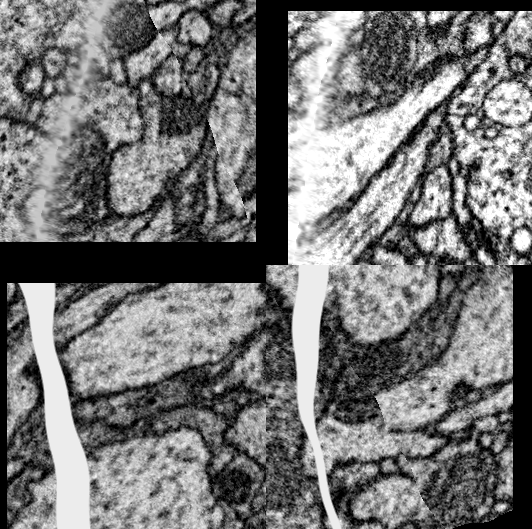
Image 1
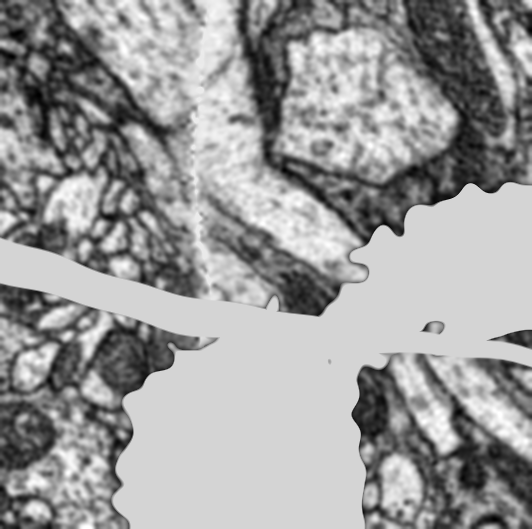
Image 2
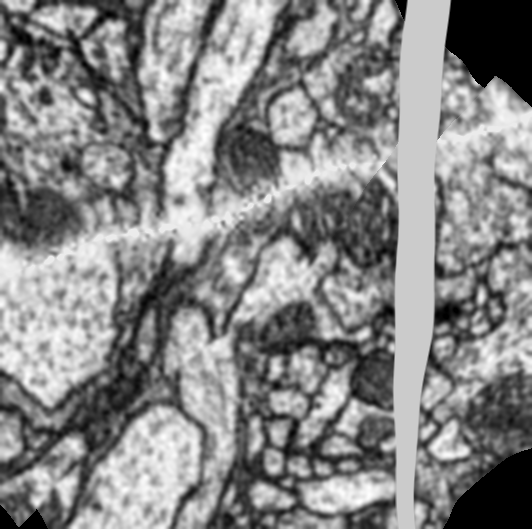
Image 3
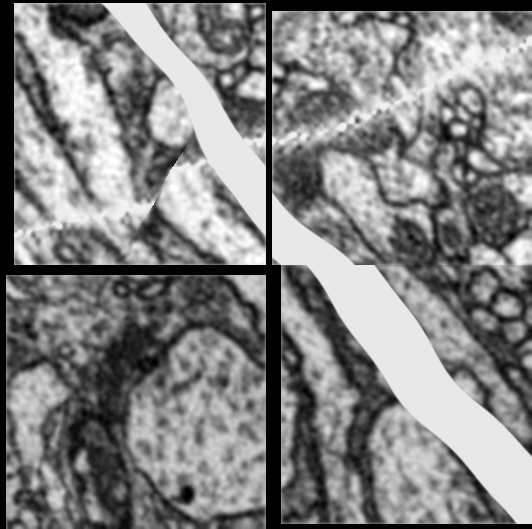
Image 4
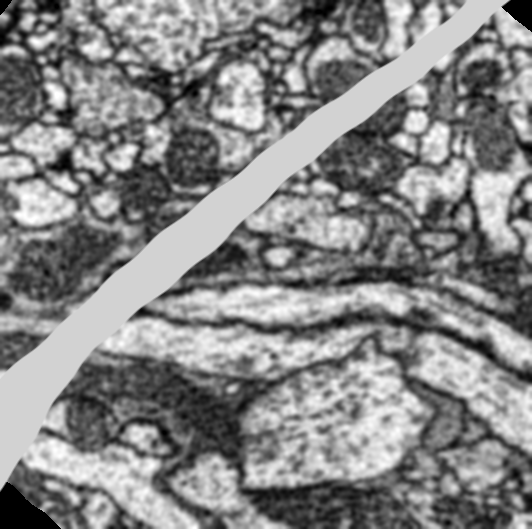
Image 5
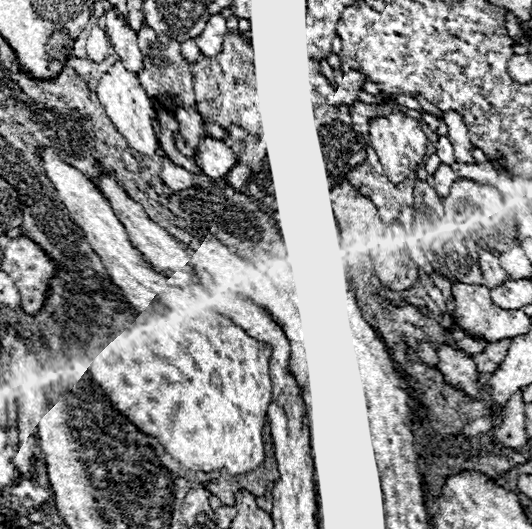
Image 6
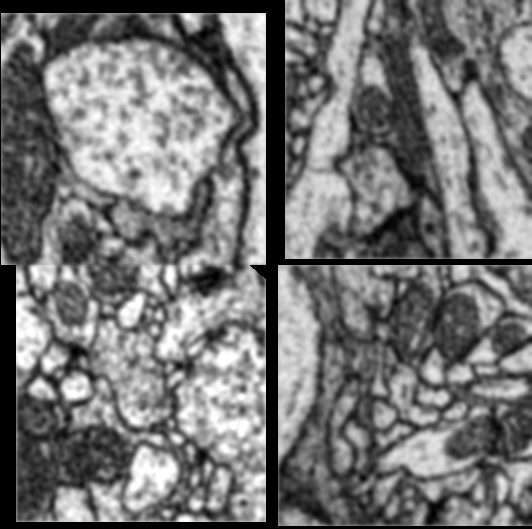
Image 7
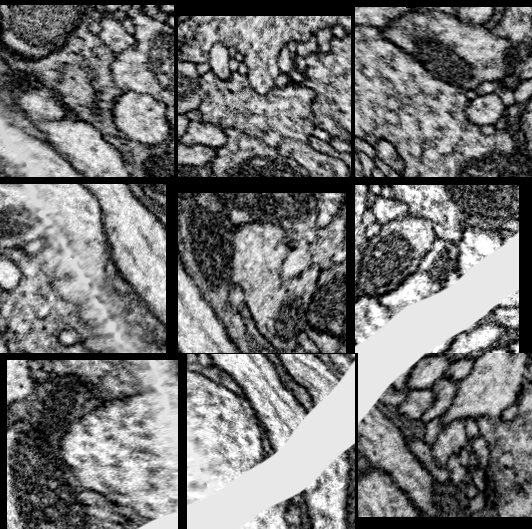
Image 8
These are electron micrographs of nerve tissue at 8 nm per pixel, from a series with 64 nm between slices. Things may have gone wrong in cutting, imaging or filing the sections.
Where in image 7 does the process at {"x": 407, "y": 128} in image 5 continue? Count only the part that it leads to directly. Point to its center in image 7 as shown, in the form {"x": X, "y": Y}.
{"x": 462, "y": 375}

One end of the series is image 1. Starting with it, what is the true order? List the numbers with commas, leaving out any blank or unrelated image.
1, 3, 4, 8, 2, 7, 6, 5

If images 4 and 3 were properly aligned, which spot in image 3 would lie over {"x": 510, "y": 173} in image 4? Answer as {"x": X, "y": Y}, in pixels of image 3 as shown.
{"x": 442, "y": 374}

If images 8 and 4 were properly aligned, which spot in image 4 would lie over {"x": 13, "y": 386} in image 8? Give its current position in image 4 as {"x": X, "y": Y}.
{"x": 50, "y": 386}

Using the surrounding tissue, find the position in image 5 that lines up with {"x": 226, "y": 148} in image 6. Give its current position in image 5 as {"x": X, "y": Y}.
{"x": 122, "y": 145}

